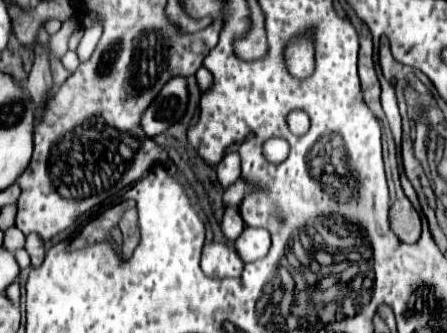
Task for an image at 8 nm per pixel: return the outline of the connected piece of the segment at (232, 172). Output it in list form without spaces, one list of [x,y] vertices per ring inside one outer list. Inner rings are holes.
[[[229,152],[221,164],[217,166],[217,180],[223,186],[223,190],[227,190],[231,184],[235,184],[241,176],[241,160],[237,152]]]

